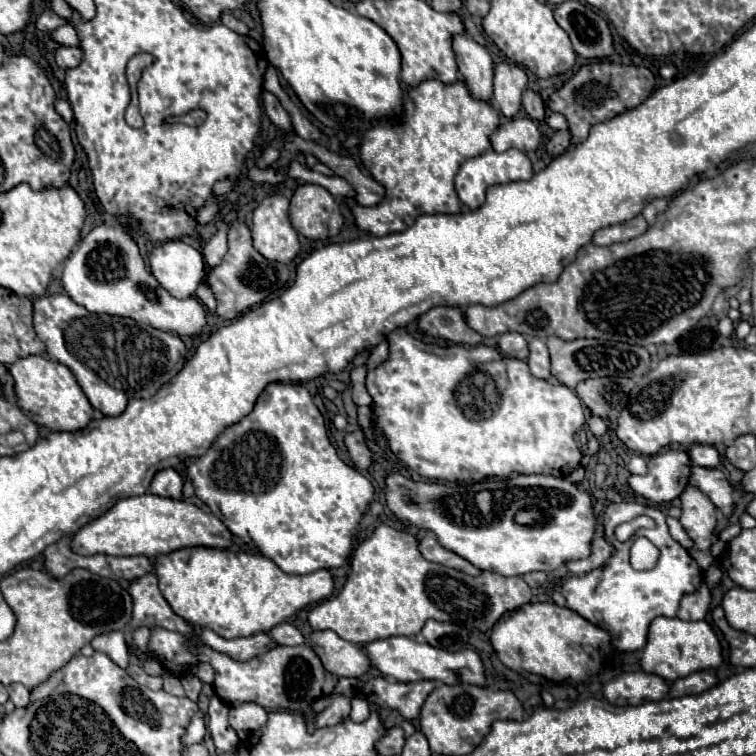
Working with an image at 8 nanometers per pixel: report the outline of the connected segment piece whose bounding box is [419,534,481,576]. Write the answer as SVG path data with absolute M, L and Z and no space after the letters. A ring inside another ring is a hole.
M425 534L425 536L421 538L421 542L419 542L419 552L421 552L421 556L423 556L425 560L429 560L429 562L435 562L435 564L443 564L443 566L461 570L461 572L465 572L465 574L469 574L469 576L479 576L479 574L481 574L481 570L477 570L475 566L471 566L469 562L465 562L461 556L457 556L457 554L445 550L445 548L437 542L437 538L435 538L433 534Z

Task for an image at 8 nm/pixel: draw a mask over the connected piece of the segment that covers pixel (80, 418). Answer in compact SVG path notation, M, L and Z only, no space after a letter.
M27 356L11 364L9 372L15 380L15 394L21 410L25 410L25 414L29 414L29 418L33 418L33 422L37 422L39 426L75 432L91 422L93 408L67 366L43 356Z

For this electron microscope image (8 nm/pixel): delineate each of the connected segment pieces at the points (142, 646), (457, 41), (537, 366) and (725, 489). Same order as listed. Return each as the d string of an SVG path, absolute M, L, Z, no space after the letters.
M144 626L135 630L133 635L134 644L142 652L147 652L147 642L149 641L149 638L150 638L150 629Z
M453 34L451 40L459 72L475 98L489 100L493 94L493 60L489 52L471 36Z
M531 338L529 340L529 348L531 348L531 354L529 354L529 368L531 368L531 374L535 378L541 378L541 380L549 380L551 378L551 372L549 372L549 352L547 352L547 346L543 340L539 338Z
M693 466L689 476L689 486L699 488L725 516L733 510L733 486L727 482L721 470Z

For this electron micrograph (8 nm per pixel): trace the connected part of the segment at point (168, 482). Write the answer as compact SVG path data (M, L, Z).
M165 468L165 470L159 470L149 486L149 492L155 494L155 496L163 496L163 498L173 498L173 500L181 500L183 494L181 494L181 488L183 488L183 480L181 476L173 470L173 468Z

